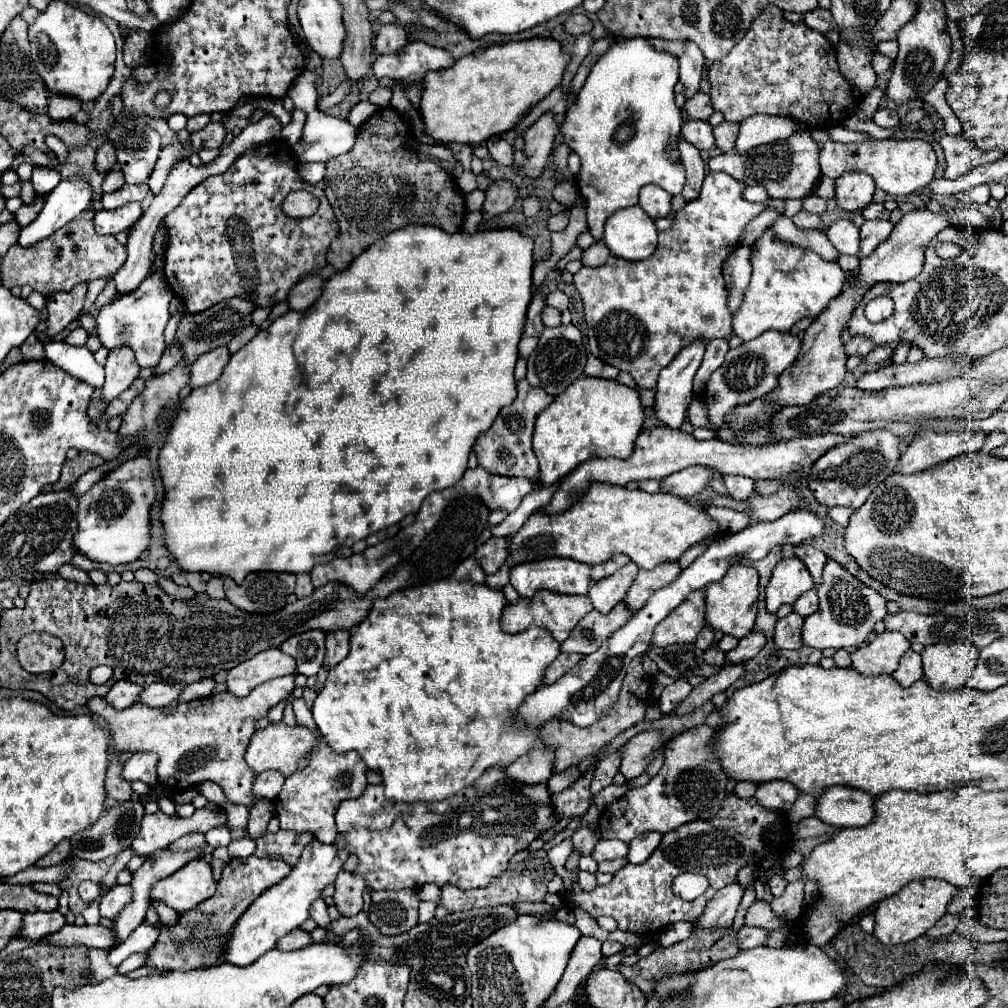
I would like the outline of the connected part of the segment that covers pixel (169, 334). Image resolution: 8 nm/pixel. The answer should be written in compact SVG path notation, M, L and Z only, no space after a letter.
M174 314L172 318L170 318L170 322L168 322L168 326L165 328L164 337L166 343L166 350L168 350L172 346L172 342L174 342L174 332L176 332L176 324L178 324L178 320L180 320L182 316L180 314Z

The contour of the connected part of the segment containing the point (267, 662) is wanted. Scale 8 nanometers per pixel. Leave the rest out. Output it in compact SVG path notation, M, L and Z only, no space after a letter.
M270 648L232 668L228 672L226 684L228 690L234 692L234 696L248 696L262 682L296 674L296 668L298 666L292 656L286 656L280 648Z

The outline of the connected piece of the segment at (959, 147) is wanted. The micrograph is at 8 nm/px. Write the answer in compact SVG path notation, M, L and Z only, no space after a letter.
M962 134L958 136L942 136L940 146L946 156L946 172L944 178L958 178L966 174L970 168L996 162L1004 156L1004 152L980 152L972 142L968 142Z

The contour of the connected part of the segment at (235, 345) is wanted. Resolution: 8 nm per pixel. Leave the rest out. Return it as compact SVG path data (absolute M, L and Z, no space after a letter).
M248 326L248 328L244 328L240 334L236 334L232 340L230 340L230 344L228 344L228 350L234 354L234 352L238 352L242 346L246 346L254 336L256 336L256 332L258 332L258 326Z

